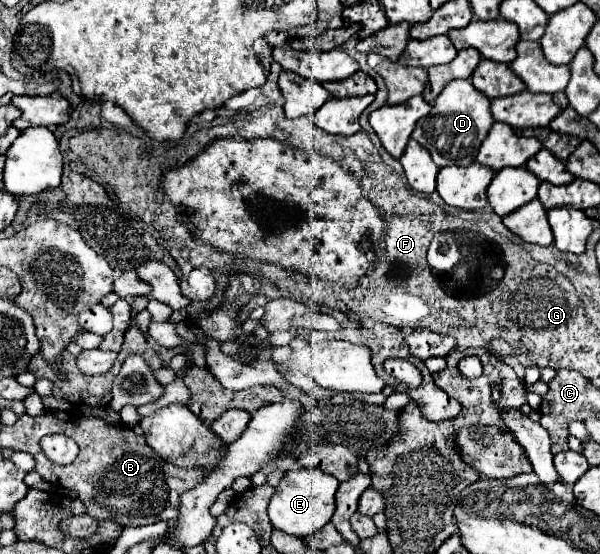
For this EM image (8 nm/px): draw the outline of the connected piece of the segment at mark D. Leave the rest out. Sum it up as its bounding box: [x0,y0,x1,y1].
[411,79,495,167]

